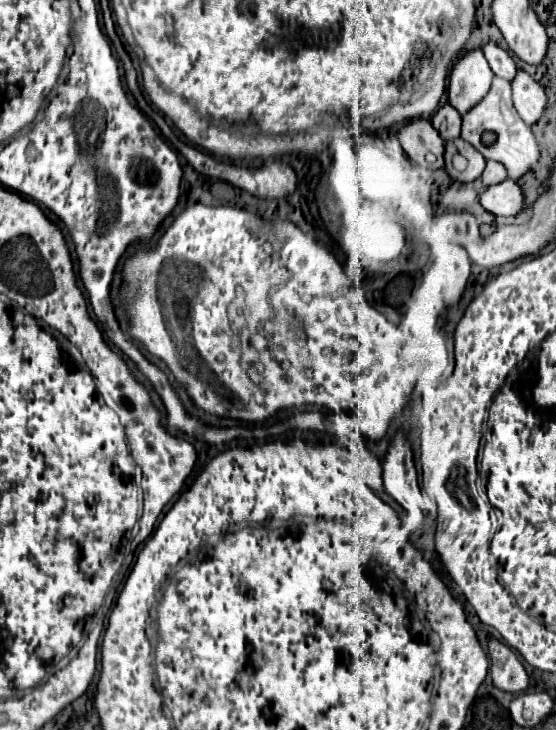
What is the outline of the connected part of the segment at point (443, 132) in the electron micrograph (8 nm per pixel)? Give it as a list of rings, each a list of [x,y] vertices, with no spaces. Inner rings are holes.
[[[450,104],[440,106],[440,108],[432,114],[430,122],[432,122],[432,126],[440,132],[440,136],[442,136],[444,140],[450,140],[450,138],[460,136],[460,122],[462,122],[462,118],[460,118],[460,114],[456,112],[456,108],[452,108]]]

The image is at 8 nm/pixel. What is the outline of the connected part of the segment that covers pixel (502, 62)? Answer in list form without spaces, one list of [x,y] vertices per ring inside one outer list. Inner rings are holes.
[[[486,42],[482,46],[482,52],[484,52],[484,56],[486,56],[486,60],[496,76],[500,76],[504,80],[512,80],[516,76],[516,70],[518,70],[516,62],[506,50],[496,46],[494,42]]]

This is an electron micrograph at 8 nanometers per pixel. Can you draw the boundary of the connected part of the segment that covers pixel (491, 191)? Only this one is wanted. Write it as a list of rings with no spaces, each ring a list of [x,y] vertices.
[[[514,180],[492,184],[480,194],[480,204],[496,216],[514,216],[522,208],[522,190]]]

